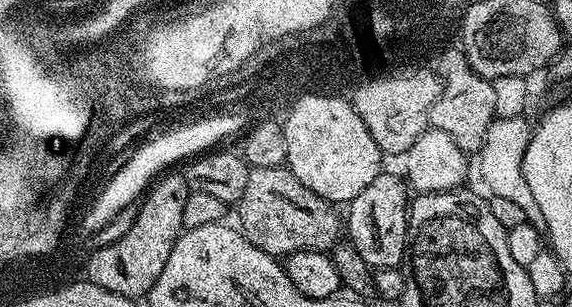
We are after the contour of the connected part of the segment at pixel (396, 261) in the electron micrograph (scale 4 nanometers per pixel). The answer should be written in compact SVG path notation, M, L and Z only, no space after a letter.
M390 171L379 174L361 195L346 206L345 233L357 255L372 270L397 269L404 264L409 253L409 194L402 176L394 177Z

